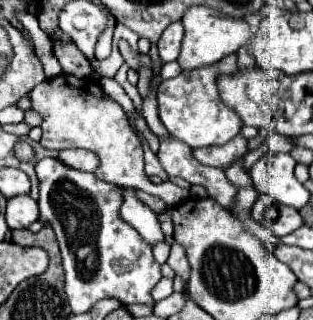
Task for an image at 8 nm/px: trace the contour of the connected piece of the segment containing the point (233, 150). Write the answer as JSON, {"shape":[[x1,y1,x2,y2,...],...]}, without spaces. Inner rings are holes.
{"shape":[[238,134,234,140,230,140,222,146,206,146,206,148,192,150,194,158,200,164,222,168,222,170,234,162,242,162,246,152,248,152,248,140,242,134]]}

